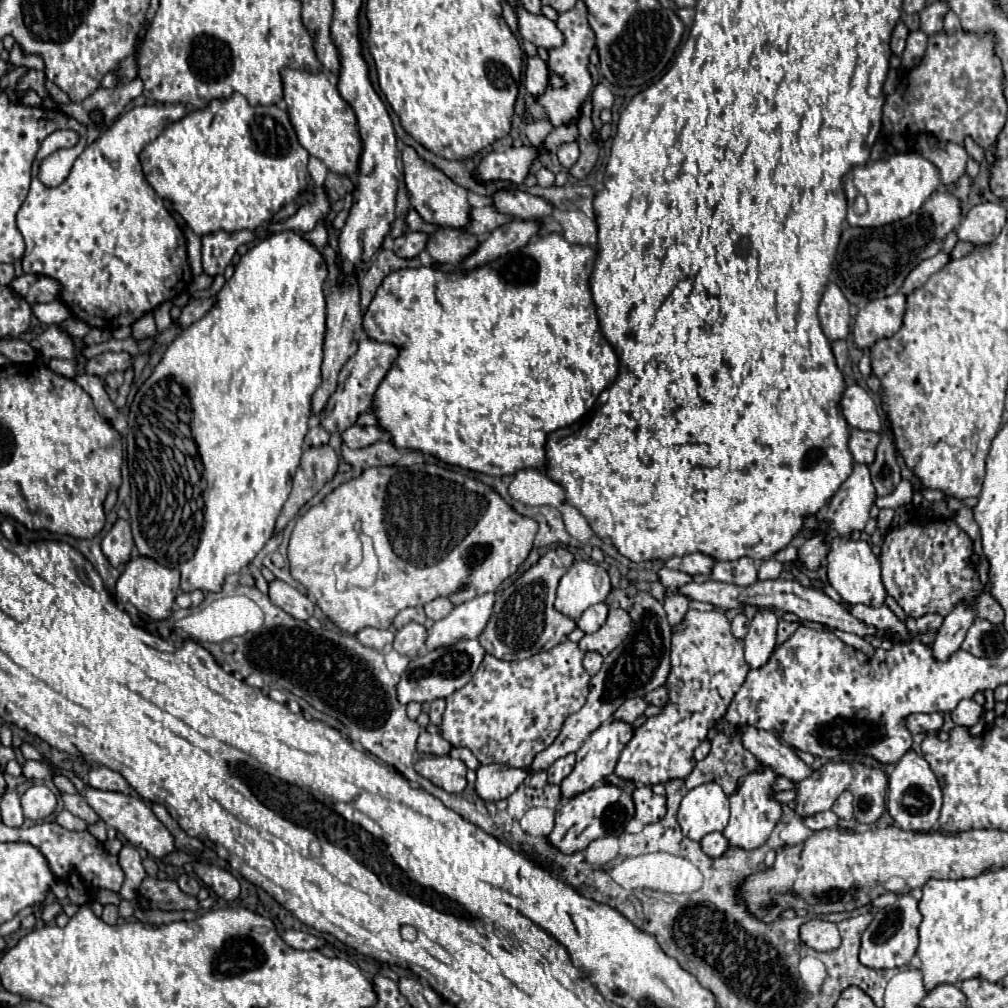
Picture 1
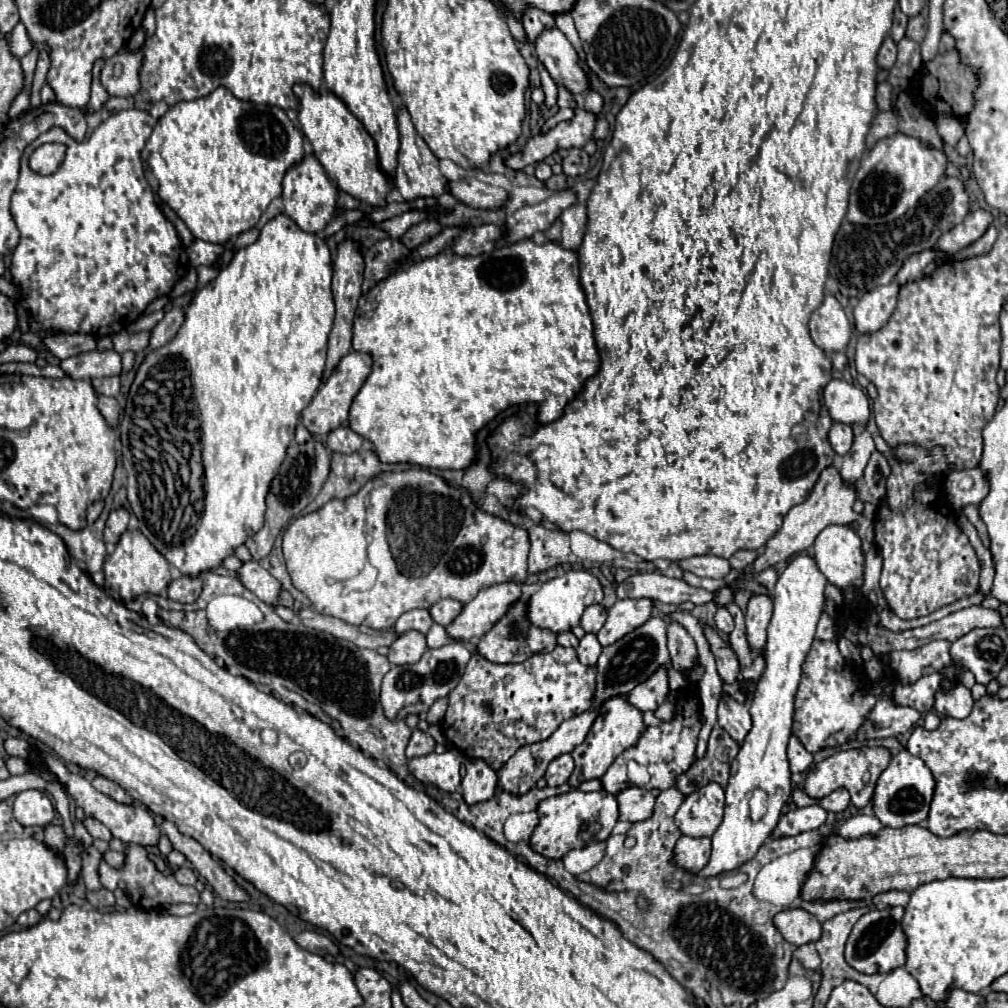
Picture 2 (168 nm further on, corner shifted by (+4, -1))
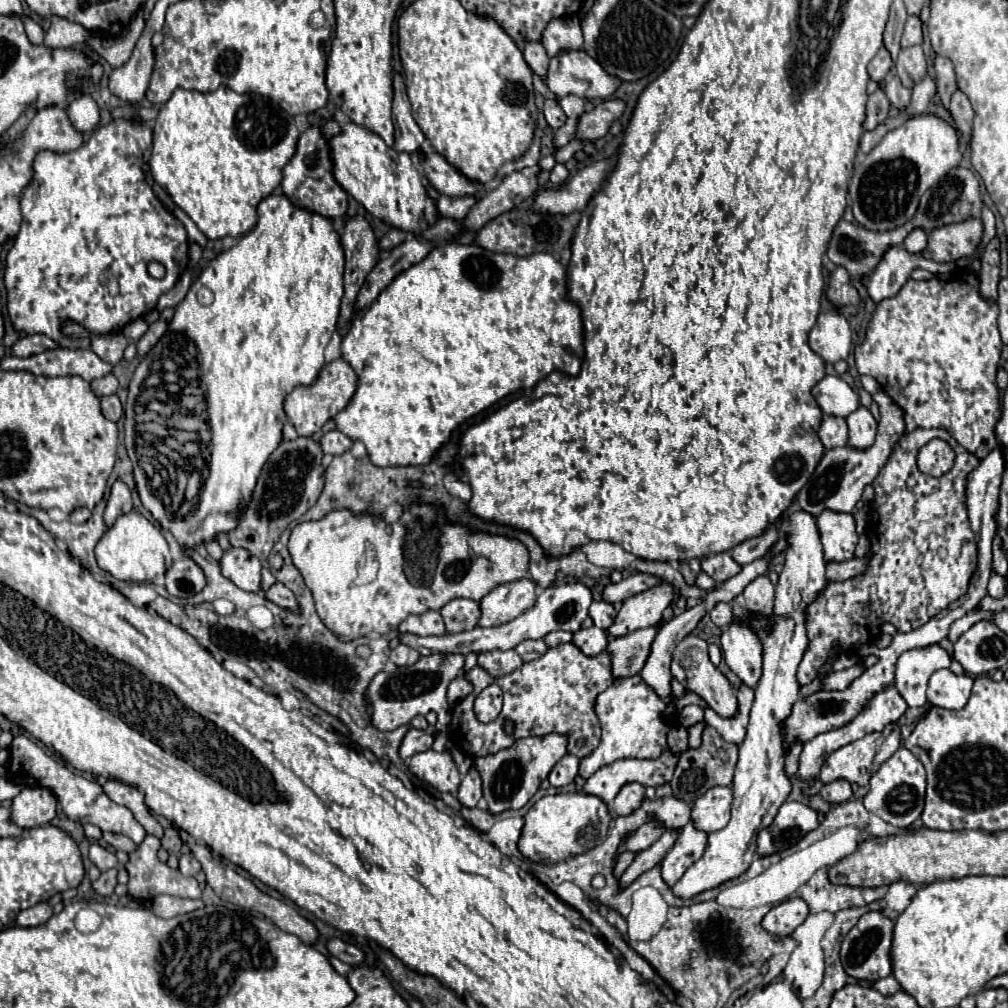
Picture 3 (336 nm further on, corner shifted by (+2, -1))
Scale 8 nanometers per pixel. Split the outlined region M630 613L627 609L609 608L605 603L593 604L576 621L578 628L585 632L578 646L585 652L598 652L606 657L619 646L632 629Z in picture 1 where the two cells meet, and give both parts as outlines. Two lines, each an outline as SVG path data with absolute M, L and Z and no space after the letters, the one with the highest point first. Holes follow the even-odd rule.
M605 603L593 604L587 608L582 614L582 617L576 621L578 628L584 631L585 634L596 632L602 625L605 624L609 614L609 606Z
M609 608L609 614L604 625L592 634L585 634L579 640L578 646L585 652L598 652L606 657L616 646L619 646L632 629L630 613L627 609Z

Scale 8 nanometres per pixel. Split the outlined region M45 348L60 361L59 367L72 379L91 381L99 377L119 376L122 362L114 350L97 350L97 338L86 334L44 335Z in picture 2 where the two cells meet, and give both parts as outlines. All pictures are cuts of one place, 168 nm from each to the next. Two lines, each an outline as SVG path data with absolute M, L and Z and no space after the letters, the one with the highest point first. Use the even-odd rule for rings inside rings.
M49 334L44 335L45 348L59 360L97 350L97 338L86 334Z
M93 350L61 360L59 367L72 379L91 381L99 377L119 376L122 362L114 350Z

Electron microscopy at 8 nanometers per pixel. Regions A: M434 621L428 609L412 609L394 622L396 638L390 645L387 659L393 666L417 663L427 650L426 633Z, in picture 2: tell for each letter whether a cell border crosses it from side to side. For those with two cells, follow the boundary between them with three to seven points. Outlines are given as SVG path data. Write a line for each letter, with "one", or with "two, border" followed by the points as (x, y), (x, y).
A: two, border (425, 633), (420, 630), (411, 629), (397, 634)

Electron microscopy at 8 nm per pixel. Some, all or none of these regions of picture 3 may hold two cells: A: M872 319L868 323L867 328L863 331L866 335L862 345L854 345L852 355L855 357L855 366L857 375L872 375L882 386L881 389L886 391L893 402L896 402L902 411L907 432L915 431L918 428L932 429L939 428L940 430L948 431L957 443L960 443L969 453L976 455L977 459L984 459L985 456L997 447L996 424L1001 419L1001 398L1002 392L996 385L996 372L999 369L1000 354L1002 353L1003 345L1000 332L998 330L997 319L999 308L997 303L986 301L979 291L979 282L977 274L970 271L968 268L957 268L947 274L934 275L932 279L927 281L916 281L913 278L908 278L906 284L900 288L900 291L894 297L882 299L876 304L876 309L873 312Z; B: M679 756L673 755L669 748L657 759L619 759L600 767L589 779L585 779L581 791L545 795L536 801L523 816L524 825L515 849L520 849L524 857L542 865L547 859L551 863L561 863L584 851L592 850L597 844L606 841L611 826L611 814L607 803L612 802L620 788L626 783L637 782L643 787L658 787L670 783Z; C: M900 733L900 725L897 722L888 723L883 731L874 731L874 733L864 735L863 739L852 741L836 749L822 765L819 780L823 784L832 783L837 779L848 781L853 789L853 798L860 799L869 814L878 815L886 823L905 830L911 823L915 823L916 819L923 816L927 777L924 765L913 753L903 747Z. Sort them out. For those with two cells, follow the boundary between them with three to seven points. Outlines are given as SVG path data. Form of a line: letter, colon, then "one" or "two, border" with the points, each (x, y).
A: one
B: two, border (580, 791), (594, 794), (606, 803)
C: two, border (901, 744), (869, 777), (867, 791), (860, 799)

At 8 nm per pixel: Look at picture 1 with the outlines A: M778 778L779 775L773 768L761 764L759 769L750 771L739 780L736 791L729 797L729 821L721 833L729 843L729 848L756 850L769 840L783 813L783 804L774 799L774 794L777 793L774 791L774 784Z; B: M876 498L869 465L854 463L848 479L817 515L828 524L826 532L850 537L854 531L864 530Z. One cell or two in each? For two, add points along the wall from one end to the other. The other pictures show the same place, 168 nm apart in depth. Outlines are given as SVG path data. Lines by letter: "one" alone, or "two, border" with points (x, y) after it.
A: one
B: one

